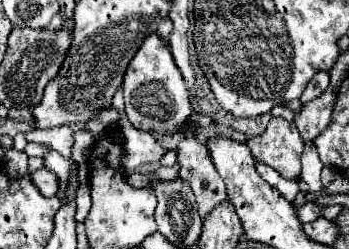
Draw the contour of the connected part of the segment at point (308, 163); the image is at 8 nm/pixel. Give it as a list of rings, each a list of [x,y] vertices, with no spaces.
[[[306,143],[304,151],[302,151],[302,181],[306,181],[310,191],[314,191],[314,193],[322,193],[320,171],[322,171],[322,161],[320,161],[314,145]]]

